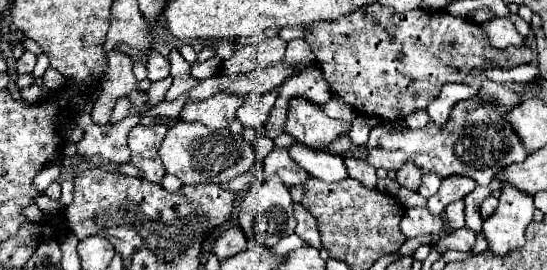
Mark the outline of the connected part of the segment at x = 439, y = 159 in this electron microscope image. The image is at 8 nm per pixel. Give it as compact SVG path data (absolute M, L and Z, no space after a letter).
M484 79L478 93L466 101L460 101L452 107L448 121L440 127L430 121L422 129L406 129L406 131L390 131L384 123L370 131L370 139L366 143L368 163L372 167L384 167L386 171L402 167L402 163L412 161L422 173L434 173L440 179L450 175L466 175L474 179L478 185L488 181L490 173L504 169L512 163L524 161L528 157L522 147L522 139L510 123L506 123L506 115L518 103L518 91L508 89L504 83L496 83L492 79Z

